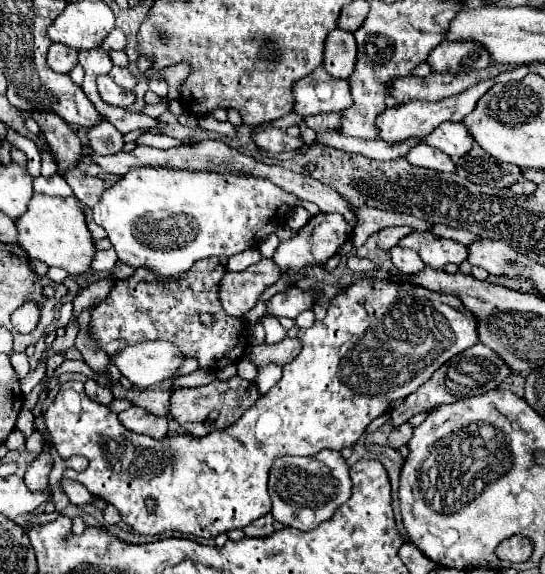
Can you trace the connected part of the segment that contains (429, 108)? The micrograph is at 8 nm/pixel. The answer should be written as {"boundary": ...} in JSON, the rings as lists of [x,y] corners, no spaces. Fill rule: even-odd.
{"boundary":[[[500,77],[480,81],[472,89],[458,93],[458,97],[446,97],[444,101],[410,101],[408,105],[402,105],[398,109],[386,109],[384,113],[380,113],[380,117],[376,121],[376,125],[380,127],[380,139],[384,139],[388,143],[396,143],[396,141],[404,141],[408,137],[424,137],[424,135],[432,133],[444,121],[462,121],[468,113],[472,113],[478,99],[498,81],[500,81]]]}

